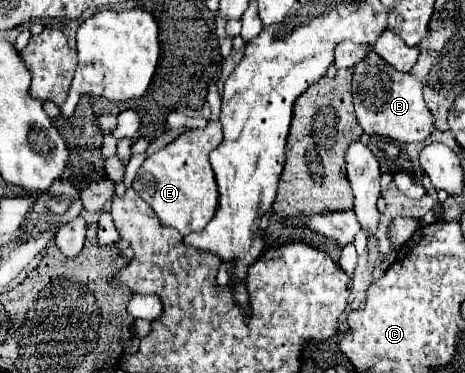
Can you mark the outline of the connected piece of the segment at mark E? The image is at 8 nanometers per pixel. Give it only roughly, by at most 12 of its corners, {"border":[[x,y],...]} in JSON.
{"border":[[211,117],[149,155],[133,189],[163,225],[203,231],[217,209]]}

